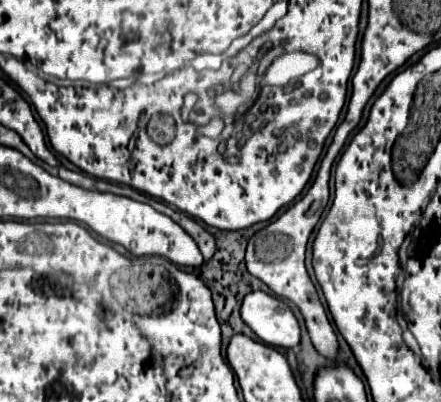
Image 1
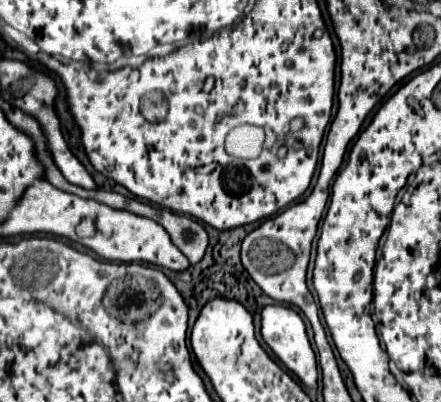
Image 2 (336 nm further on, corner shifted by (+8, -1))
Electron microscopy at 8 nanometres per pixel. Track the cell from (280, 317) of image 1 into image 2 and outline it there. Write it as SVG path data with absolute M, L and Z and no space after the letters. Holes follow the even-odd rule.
M270 304L270 306L264 306L262 308L262 338L264 342L272 348L272 352L282 360L282 364L294 372L300 382L304 386L316 386L316 380L318 380L318 370L316 370L316 356L314 356L314 350L310 346L310 340L306 336L306 328L304 328L304 322L302 318L298 316L296 310L288 308L288 306L282 306L282 304Z

